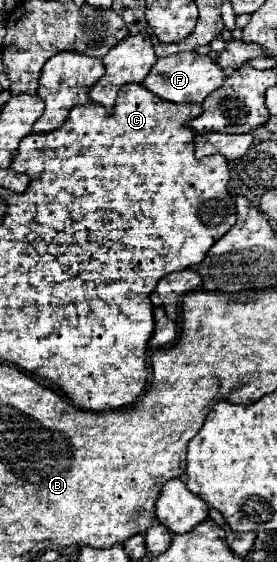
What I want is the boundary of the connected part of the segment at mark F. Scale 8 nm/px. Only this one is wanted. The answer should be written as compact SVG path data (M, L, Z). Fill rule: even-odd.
M194 50L158 58L156 64L152 66L152 72L142 82L142 86L148 88L150 92L154 92L156 96L160 96L168 102L176 102L176 104L186 104L186 102L200 104L212 90L220 88L222 84L224 84L224 70L220 68L220 64L216 64L208 54L202 56Z

